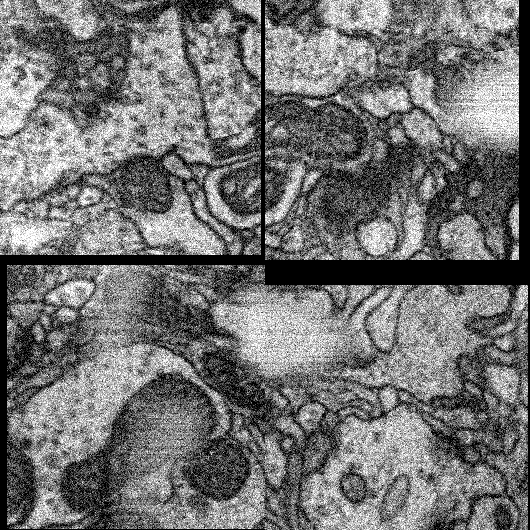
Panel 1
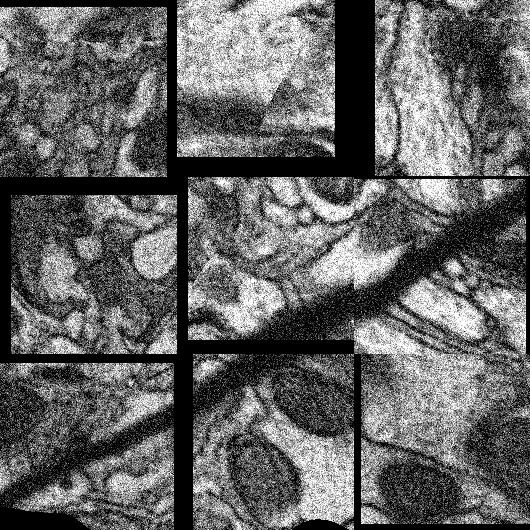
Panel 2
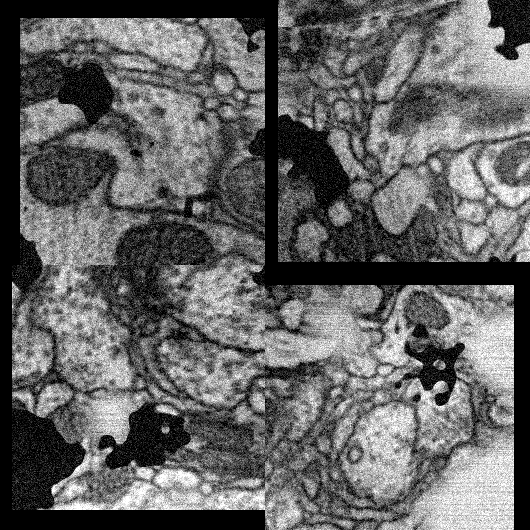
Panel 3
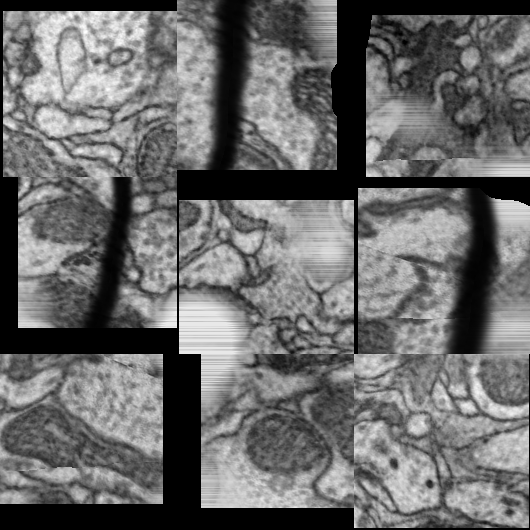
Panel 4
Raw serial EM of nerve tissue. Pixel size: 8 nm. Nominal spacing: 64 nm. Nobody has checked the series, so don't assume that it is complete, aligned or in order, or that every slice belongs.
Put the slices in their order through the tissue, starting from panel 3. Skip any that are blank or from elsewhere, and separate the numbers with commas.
3, 2, 4, 1

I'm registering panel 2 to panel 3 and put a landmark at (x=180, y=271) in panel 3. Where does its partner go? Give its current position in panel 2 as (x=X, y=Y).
(x=516, y=59)

